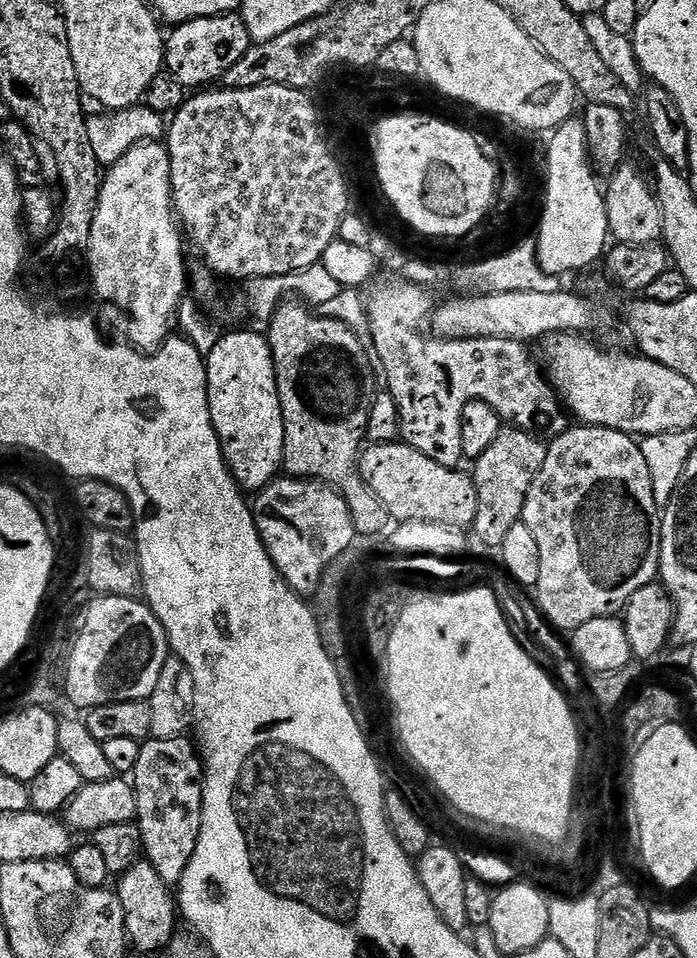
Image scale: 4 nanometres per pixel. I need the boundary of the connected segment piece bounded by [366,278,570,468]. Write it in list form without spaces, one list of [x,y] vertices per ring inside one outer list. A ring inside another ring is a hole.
[[[397,278],[397,280],[384,280],[372,293],[367,293],[366,303],[368,307],[370,330],[372,331],[371,347],[382,358],[382,365],[387,371],[389,378],[389,386],[386,391],[394,398],[394,402],[398,402],[398,414],[400,415],[400,436],[403,443],[414,446],[414,450],[422,450],[422,454],[426,454],[426,458],[430,458],[434,462],[438,462],[447,468],[455,468],[464,460],[462,454],[462,410],[472,400],[484,400],[487,404],[499,414],[501,421],[507,422],[509,425],[520,428],[524,432],[533,434],[545,434],[549,437],[561,436],[570,426],[570,416],[566,411],[561,399],[556,394],[555,388],[552,387],[551,380],[542,371],[541,365],[532,361],[532,356],[528,353],[529,345],[519,340],[503,340],[502,338],[478,338],[477,340],[442,340],[433,338],[431,335],[425,334],[430,324],[430,317],[434,311],[434,303],[432,304],[432,292],[422,285],[414,285],[412,282]]]

